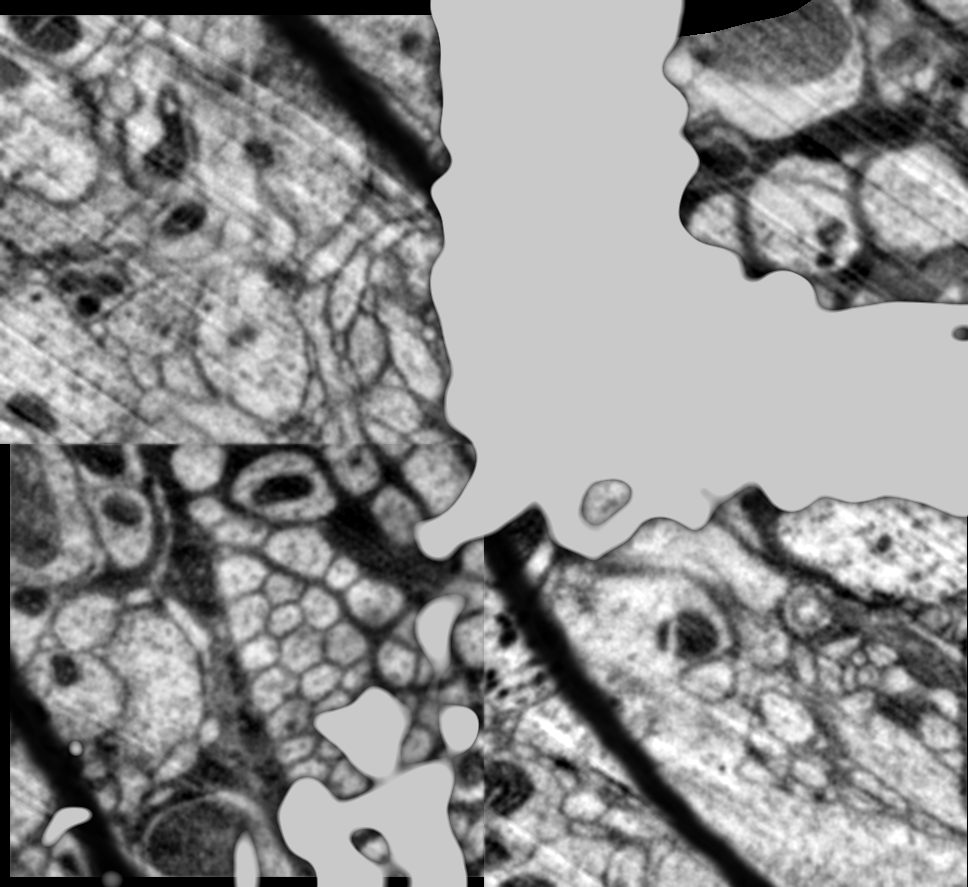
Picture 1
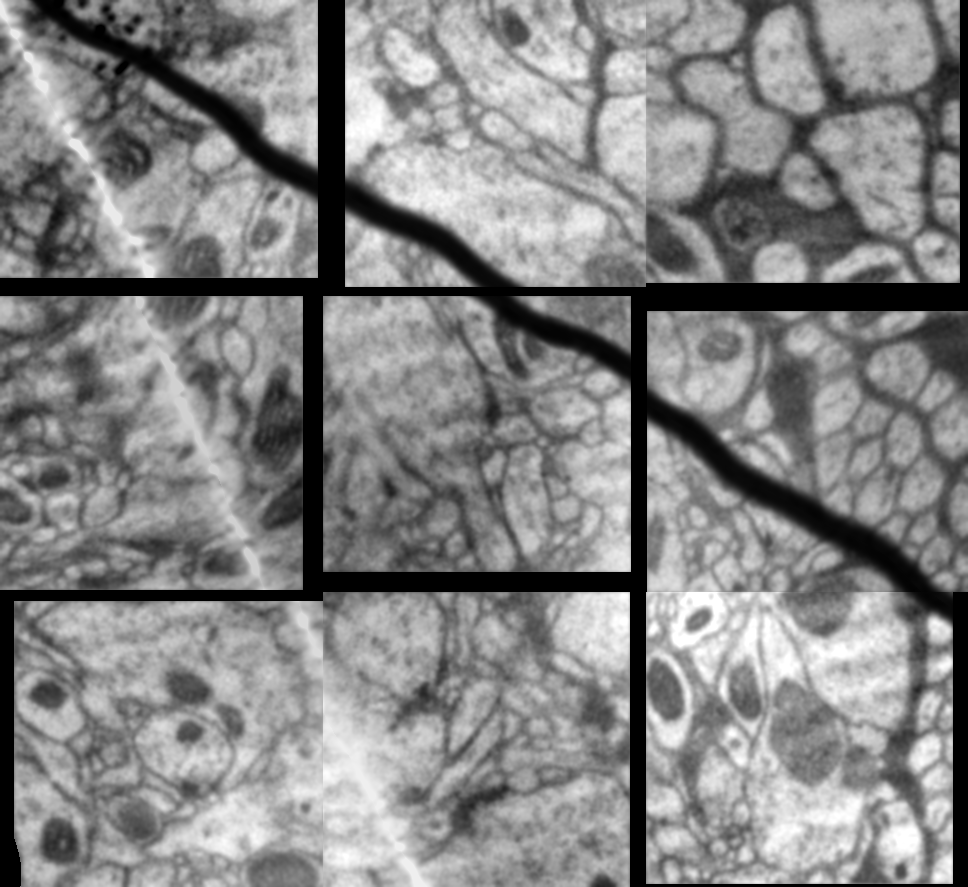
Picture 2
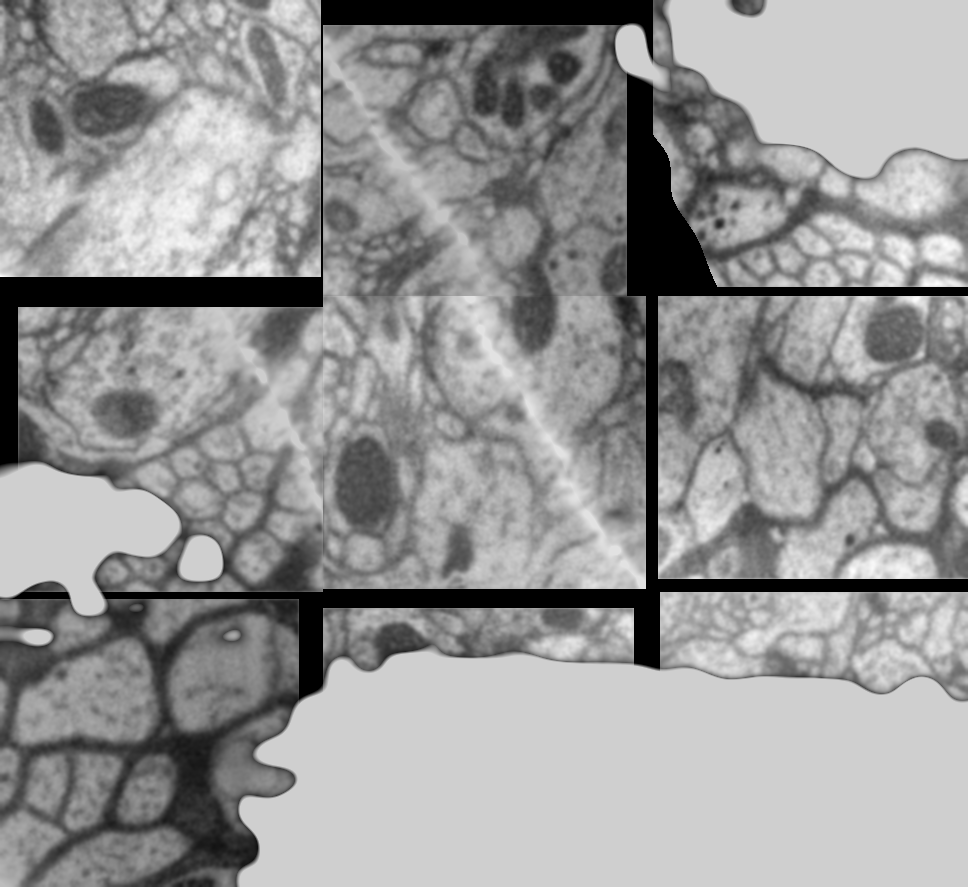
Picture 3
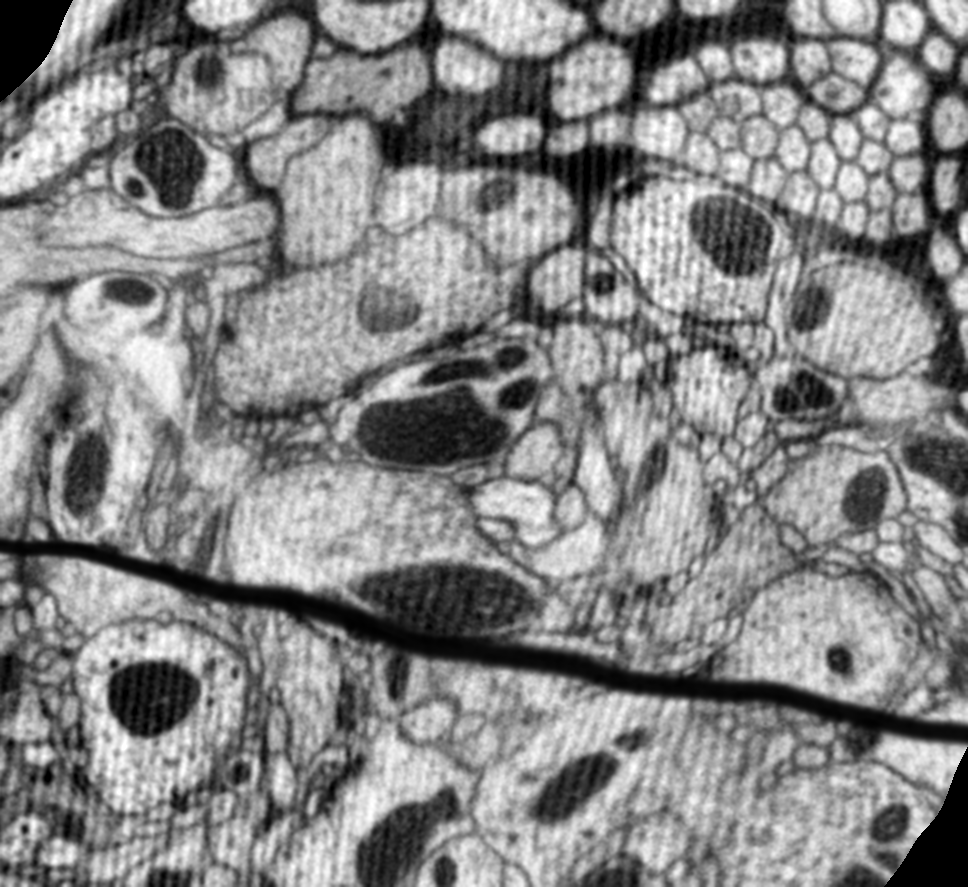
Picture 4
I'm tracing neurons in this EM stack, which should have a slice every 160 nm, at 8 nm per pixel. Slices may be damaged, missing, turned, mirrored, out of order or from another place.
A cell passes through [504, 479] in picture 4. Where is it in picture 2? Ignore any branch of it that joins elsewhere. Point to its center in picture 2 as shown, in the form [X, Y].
[527, 505]

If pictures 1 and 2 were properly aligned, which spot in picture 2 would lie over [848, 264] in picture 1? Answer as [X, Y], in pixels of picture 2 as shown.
[944, 65]

